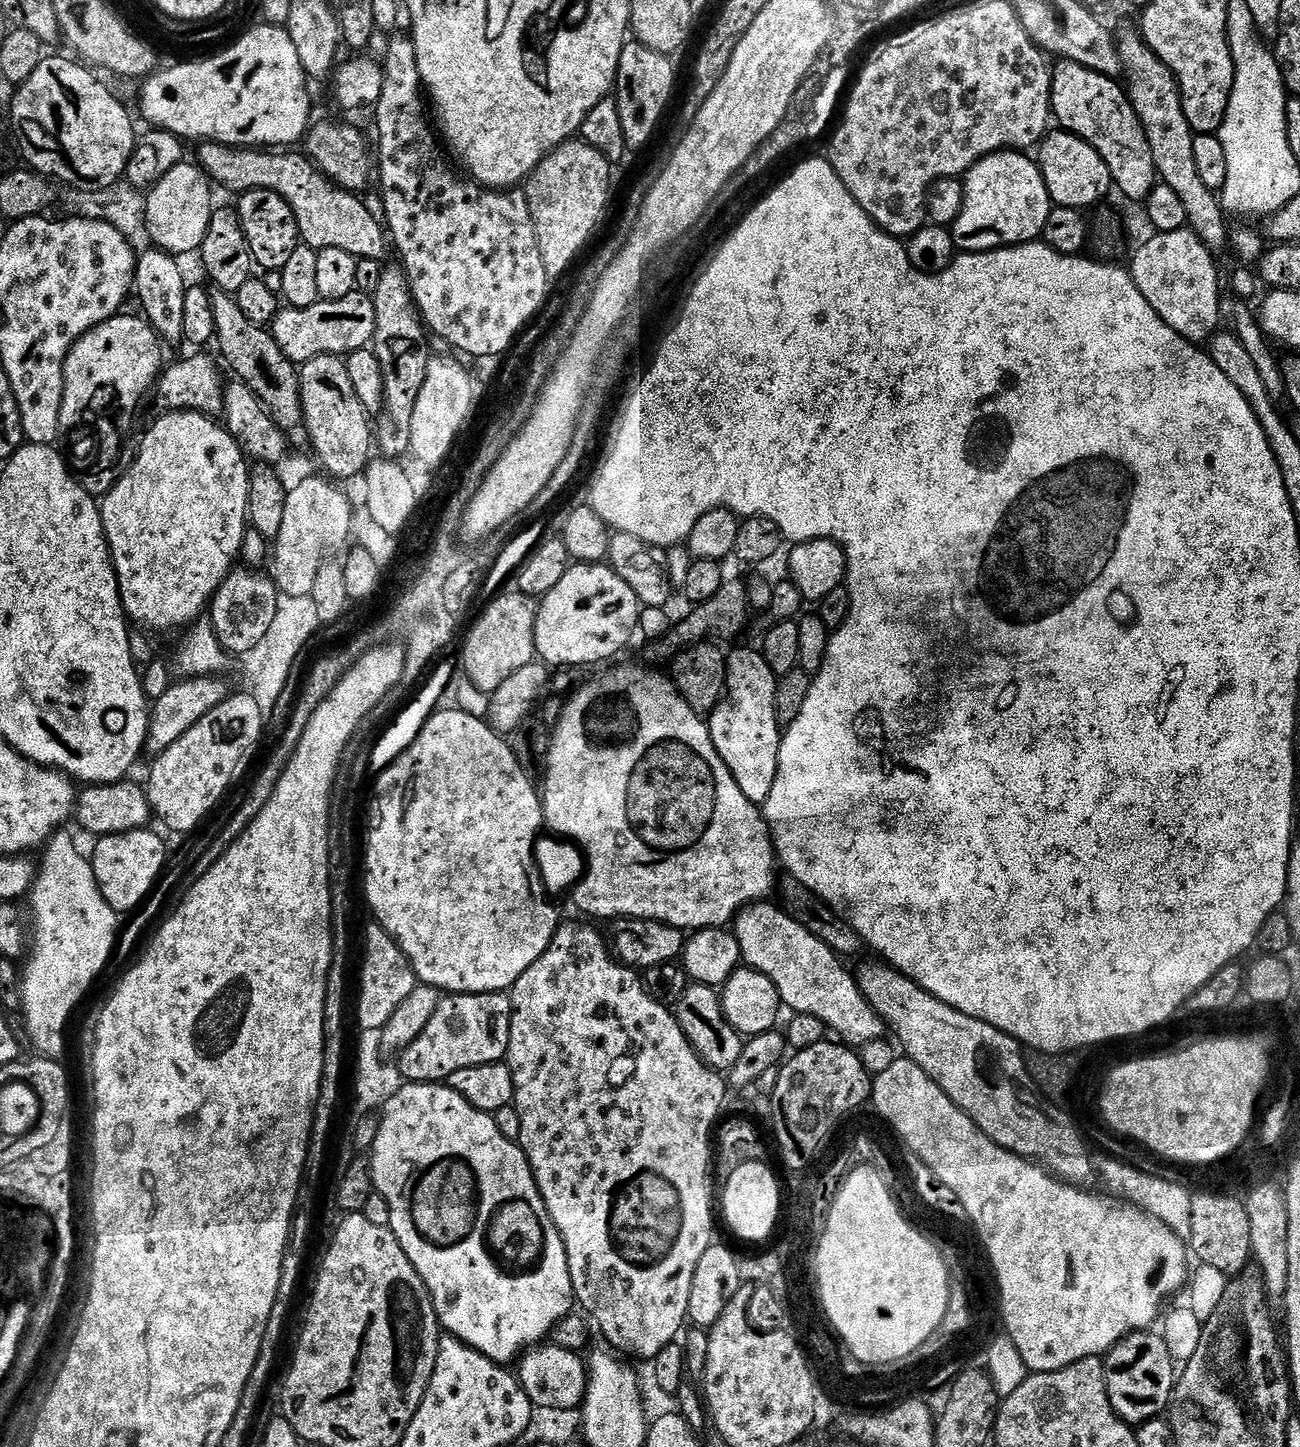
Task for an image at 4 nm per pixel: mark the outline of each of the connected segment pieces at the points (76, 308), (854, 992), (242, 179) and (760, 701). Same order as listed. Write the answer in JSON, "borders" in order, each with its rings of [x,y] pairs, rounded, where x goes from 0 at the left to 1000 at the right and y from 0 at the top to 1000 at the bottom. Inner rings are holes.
{"borders":[[[[43,151],[43,156],[40,156],[40,170],[42,170],[42,180],[35,188],[49,188],[49,205],[52,205],[52,188],[55,188],[55,232],[62,234],[62,227],[68,229],[85,218],[90,218],[92,213],[101,205],[105,195],[105,186],[106,185],[106,174],[98,164],[89,158],[87,155],[81,152]]],[[[594,623],[576,625],[567,632],[565,645],[569,652],[572,666],[584,672],[594,669],[609,669],[606,674],[606,686],[609,688],[609,699],[626,701],[634,709],[641,710],[644,717],[653,716],[659,720],[675,718],[682,713],[676,700],[665,688],[659,675],[649,670],[650,664],[635,651],[625,646],[625,643],[609,633],[605,633]],[[615,647],[618,650],[615,652]]],[[[156,97],[152,102],[153,112],[158,120],[165,126],[187,134],[200,130],[207,130],[219,136],[227,147],[227,152],[230,155],[232,167],[243,173],[251,171],[263,171],[275,178],[282,177],[285,180],[294,180],[300,174],[300,164],[295,154],[288,149],[287,147],[275,137],[275,133],[264,131],[258,128],[249,120],[235,106],[203,106],[197,102],[182,102],[178,100],[169,100],[166,97]]],[[[566,448],[559,451],[560,475],[555,484],[547,490],[543,500],[548,506],[548,512],[552,521],[557,525],[557,529],[565,535],[571,549],[577,551],[582,557],[588,556],[592,551],[592,546],[595,546],[595,538],[598,538],[598,527],[600,526],[600,513],[602,511],[602,500],[597,496],[597,471],[598,466],[590,459],[587,450],[578,448]]]]}

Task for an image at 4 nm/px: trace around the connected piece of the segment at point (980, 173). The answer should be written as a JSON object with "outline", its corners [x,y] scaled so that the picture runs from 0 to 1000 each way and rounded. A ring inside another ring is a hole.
{"outline":[[[785,104],[756,108],[741,122],[742,139],[731,160],[739,175],[762,174],[780,169],[799,167],[811,143],[799,113]]]}

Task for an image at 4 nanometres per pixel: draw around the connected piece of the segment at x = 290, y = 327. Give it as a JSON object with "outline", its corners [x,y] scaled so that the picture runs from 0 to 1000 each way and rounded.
{"outline":[[[273,200],[259,207],[245,207],[235,213],[218,211],[212,216],[208,229],[214,239],[228,253],[233,253],[242,246],[267,247],[268,244],[282,240],[289,234],[289,217],[287,205]]]}

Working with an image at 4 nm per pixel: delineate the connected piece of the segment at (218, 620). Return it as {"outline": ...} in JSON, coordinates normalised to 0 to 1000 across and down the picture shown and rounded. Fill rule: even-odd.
{"outline":[[[182,391],[171,402],[162,418],[162,431],[166,435],[170,444],[179,454],[185,455],[201,443],[202,437],[211,429],[215,409],[212,402],[203,394],[194,391]],[[163,423],[163,426],[162,426]]]}

